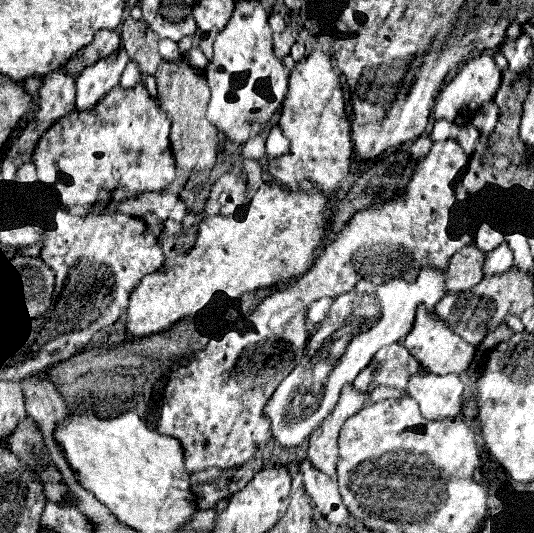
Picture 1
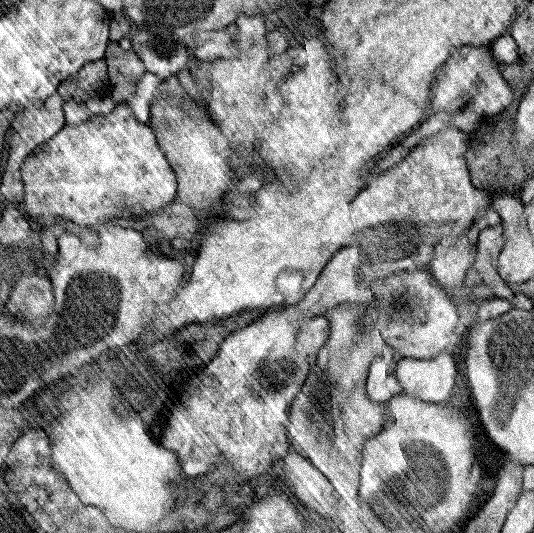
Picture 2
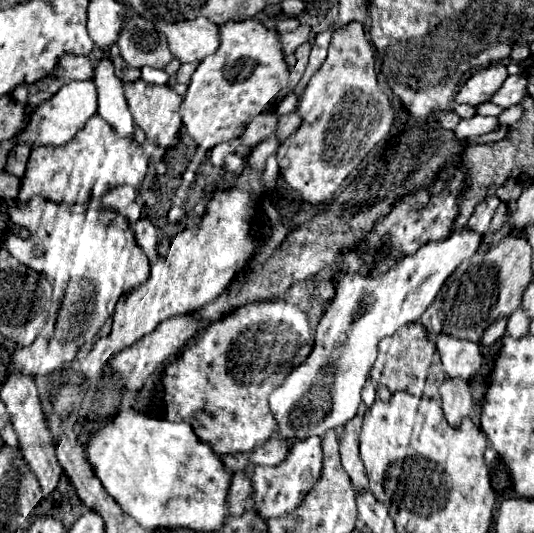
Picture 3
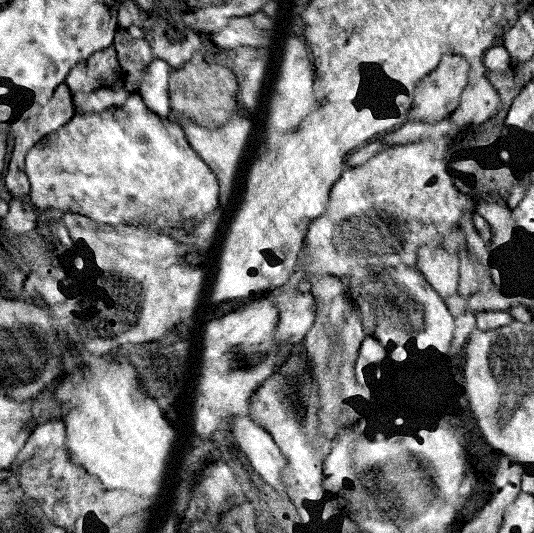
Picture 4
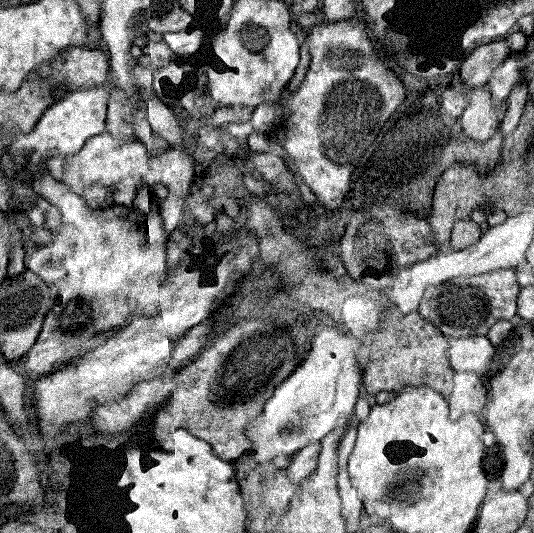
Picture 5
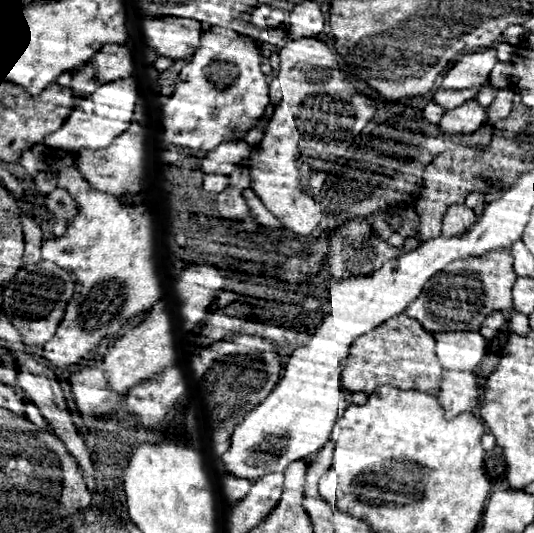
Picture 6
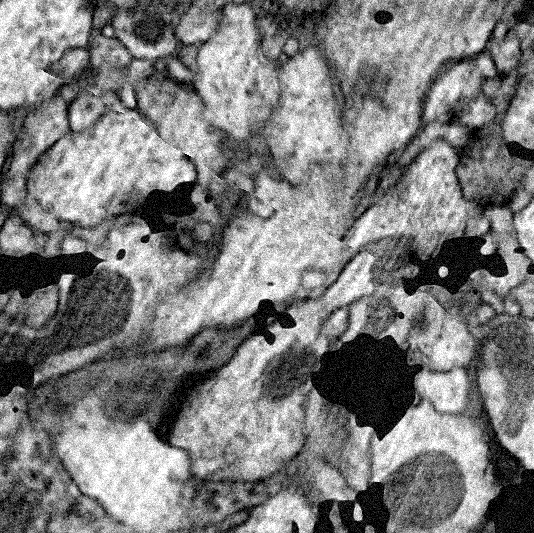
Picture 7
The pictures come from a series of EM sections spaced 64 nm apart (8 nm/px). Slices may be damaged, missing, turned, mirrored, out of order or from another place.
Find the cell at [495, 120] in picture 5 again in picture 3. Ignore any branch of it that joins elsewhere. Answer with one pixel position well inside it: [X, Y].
[482, 125]

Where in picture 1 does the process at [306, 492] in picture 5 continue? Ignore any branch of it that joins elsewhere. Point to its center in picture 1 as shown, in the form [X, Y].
[294, 530]

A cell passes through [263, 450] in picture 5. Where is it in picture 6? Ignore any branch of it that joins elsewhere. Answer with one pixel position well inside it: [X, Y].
[295, 422]

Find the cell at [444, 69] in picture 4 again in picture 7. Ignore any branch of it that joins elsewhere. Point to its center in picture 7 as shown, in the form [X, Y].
[445, 101]

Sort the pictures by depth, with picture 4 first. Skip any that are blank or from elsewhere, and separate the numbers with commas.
4, 2, 7, 1, 3, 6, 5

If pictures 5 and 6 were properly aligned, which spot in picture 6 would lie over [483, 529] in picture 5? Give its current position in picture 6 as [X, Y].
[488, 532]

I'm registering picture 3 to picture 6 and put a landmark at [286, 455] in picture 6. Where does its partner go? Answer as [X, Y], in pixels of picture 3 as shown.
[324, 420]

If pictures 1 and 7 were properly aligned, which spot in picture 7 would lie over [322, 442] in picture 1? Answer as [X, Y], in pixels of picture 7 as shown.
[351, 459]

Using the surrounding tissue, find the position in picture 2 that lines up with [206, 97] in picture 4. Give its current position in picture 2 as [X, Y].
[183, 106]

